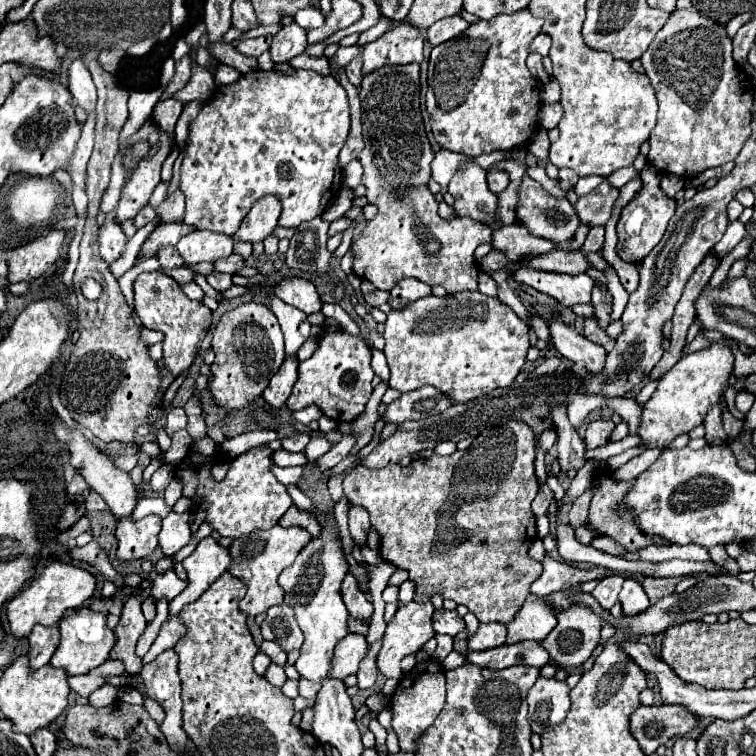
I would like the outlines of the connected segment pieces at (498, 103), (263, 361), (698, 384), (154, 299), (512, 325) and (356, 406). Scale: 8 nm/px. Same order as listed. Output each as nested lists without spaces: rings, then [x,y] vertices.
[[[518,10],[514,14],[500,14],[488,22],[480,20],[478,24],[472,24],[464,34],[460,34],[460,38],[452,38],[432,48],[426,110],[430,114],[432,134],[442,148],[478,156],[484,152],[512,150],[516,146],[524,146],[532,138],[538,128],[540,84],[530,74],[526,56],[532,38],[540,32],[540,26],[540,18],[534,18],[528,10]]]
[[[256,302],[240,304],[220,318],[214,330],[212,350],[216,354],[216,360],[212,364],[210,392],[214,400],[228,410],[246,408],[250,402],[262,396],[264,388],[270,382],[270,376],[280,368],[286,356],[284,338],[276,316],[268,306]]]
[[[722,338],[712,342],[708,348],[682,356],[672,370],[668,370],[660,382],[652,398],[644,404],[640,436],[642,442],[648,442],[650,448],[664,448],[672,442],[672,438],[690,432],[698,426],[704,416],[718,404],[724,394],[724,388],[730,384],[734,354],[732,354],[732,338]]]
[[[144,272],[134,282],[134,310],[142,320],[142,326],[164,332],[164,366],[174,374],[180,376],[190,370],[196,360],[198,344],[204,340],[206,332],[212,324],[212,310],[206,308],[202,302],[190,300],[182,286],[164,272]]]
[[[480,292],[448,294],[444,298],[428,296],[404,310],[392,310],[384,328],[384,354],[390,366],[390,388],[398,392],[410,392],[420,386],[434,386],[440,394],[448,396],[452,404],[464,404],[478,396],[486,396],[496,388],[510,386],[526,362],[530,348],[528,328],[516,316],[516,312],[502,304],[498,298],[490,298]]]
[[[324,326],[318,332],[318,348],[316,352],[300,362],[298,380],[292,388],[290,398],[286,400],[288,410],[296,412],[310,404],[316,404],[322,414],[332,418],[334,422],[352,422],[362,414],[366,402],[372,394],[372,378],[374,370],[370,366],[372,352],[362,338],[354,338],[346,330],[326,330]]]

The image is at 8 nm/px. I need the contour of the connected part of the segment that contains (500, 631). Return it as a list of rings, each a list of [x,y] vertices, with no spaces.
[[[480,624],[478,632],[468,640],[468,650],[488,650],[506,642],[506,626]]]

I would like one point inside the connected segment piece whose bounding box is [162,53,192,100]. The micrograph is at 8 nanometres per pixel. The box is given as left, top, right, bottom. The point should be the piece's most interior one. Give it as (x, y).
(183, 67)

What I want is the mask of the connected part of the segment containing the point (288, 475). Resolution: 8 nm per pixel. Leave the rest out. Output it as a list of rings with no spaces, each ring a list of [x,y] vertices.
[[[308,462],[306,466],[294,466],[294,468],[274,466],[272,472],[274,472],[274,476],[276,476],[282,484],[286,484],[286,486],[288,486],[288,484],[294,484],[294,486],[298,486],[298,482],[300,482],[304,470],[306,470],[306,468],[314,468],[314,464],[316,464],[316,462]]]

